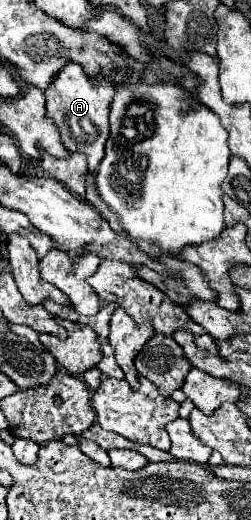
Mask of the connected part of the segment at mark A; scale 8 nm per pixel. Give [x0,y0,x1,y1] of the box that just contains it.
[45,62,115,174]

